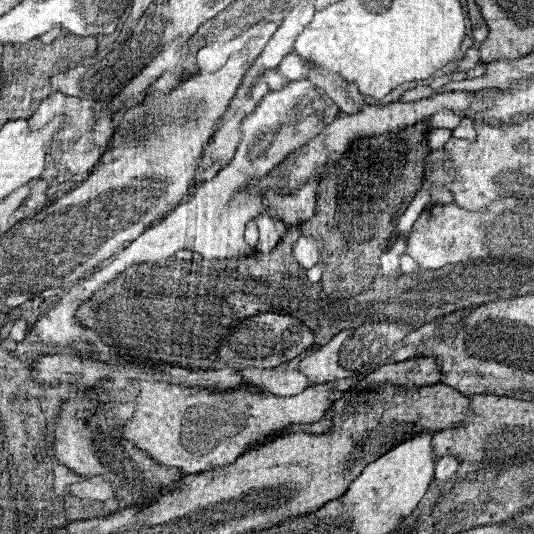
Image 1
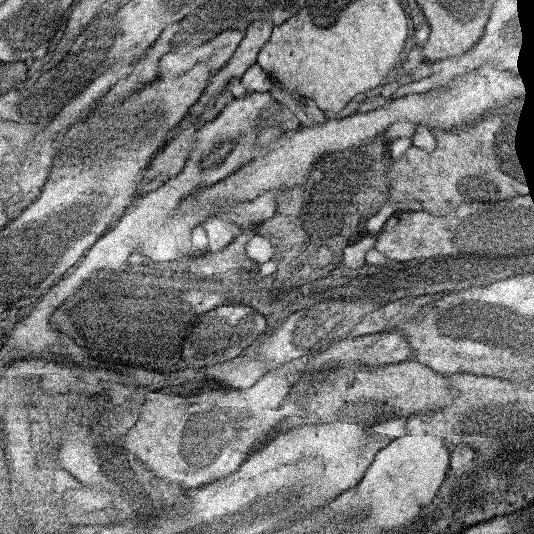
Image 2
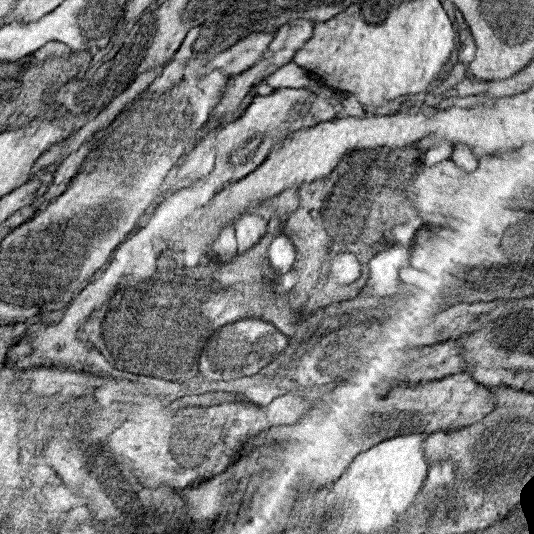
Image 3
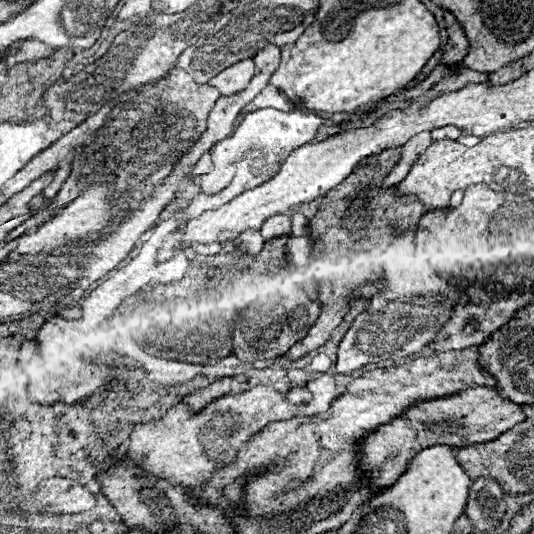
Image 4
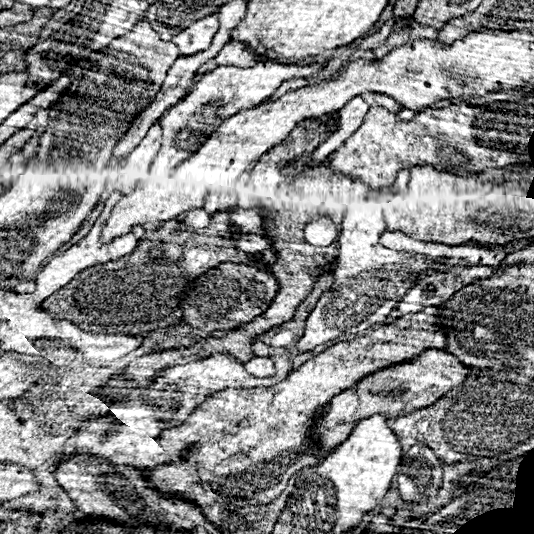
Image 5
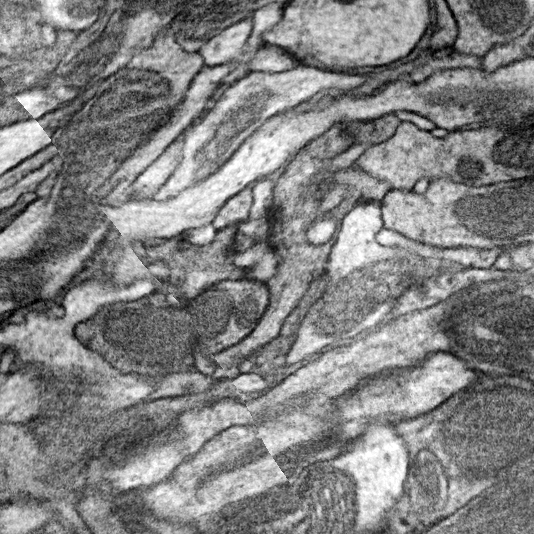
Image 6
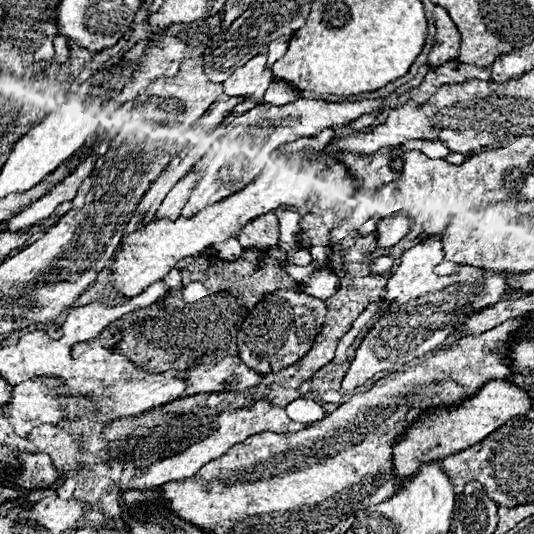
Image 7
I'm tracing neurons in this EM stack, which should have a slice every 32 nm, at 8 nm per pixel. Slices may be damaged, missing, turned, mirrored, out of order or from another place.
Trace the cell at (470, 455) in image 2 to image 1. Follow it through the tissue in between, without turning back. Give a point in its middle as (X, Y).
(446, 467)

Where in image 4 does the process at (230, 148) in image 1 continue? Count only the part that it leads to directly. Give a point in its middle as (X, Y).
(220, 177)

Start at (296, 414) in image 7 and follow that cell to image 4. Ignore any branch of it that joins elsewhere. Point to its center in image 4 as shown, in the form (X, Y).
(296, 395)

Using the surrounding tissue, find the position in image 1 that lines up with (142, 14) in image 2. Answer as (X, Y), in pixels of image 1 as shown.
(186, 5)

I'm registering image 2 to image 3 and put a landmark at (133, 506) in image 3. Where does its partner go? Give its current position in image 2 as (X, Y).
(147, 509)

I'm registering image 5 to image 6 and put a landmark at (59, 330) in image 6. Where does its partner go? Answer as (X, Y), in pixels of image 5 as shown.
(26, 305)

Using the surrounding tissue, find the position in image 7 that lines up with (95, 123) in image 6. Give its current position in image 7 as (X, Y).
(132, 147)

